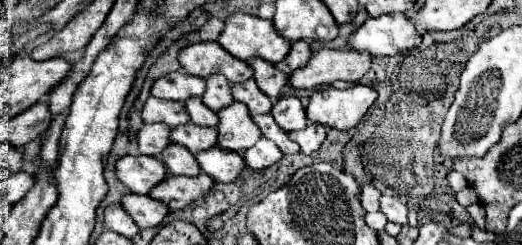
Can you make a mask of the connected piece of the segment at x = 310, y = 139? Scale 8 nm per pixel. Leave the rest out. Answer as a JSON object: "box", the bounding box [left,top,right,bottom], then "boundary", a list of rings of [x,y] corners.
{"box":[288,123,326,155],"boundary":[[[308,123],[306,129],[292,131],[288,135],[290,135],[292,141],[296,141],[300,145],[300,149],[302,149],[304,155],[312,155],[324,143],[324,139],[326,139],[326,127],[324,125],[316,125],[316,123]]]}

